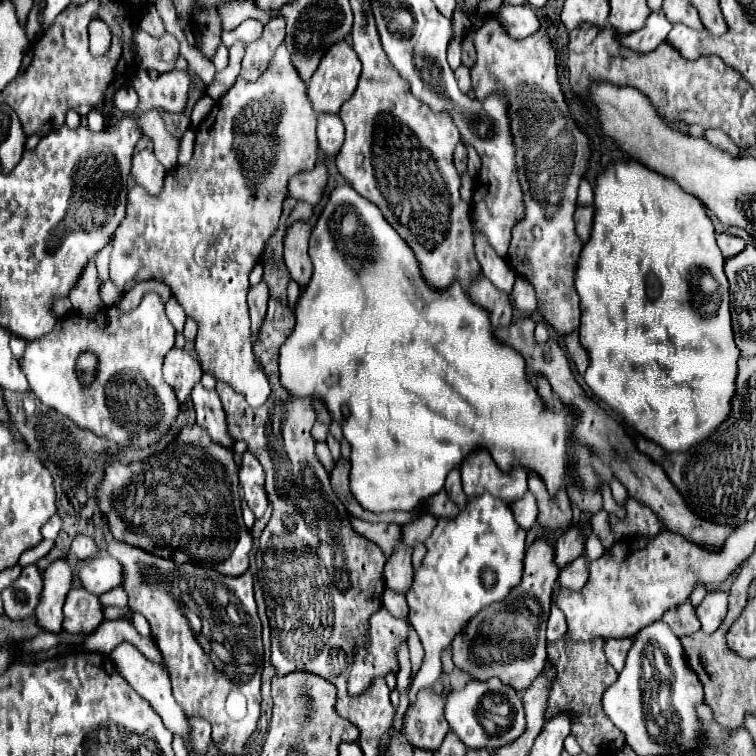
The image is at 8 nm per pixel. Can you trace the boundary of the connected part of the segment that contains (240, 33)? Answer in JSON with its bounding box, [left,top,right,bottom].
[222,19,262,47]

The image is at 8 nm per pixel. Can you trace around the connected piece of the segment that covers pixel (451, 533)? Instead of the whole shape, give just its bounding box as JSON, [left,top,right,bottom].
[406,493,526,705]

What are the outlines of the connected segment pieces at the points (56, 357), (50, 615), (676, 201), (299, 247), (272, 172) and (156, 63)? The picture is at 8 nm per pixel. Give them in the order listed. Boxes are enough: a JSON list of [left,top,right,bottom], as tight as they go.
[[20,293,180,447],[36,559,72,633],[574,161,740,453],[284,223,312,289],[110,45,318,407],[138,33,178,73]]

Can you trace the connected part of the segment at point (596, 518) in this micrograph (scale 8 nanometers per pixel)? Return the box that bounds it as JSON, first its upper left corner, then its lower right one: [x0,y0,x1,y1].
[590,509,616,549]

